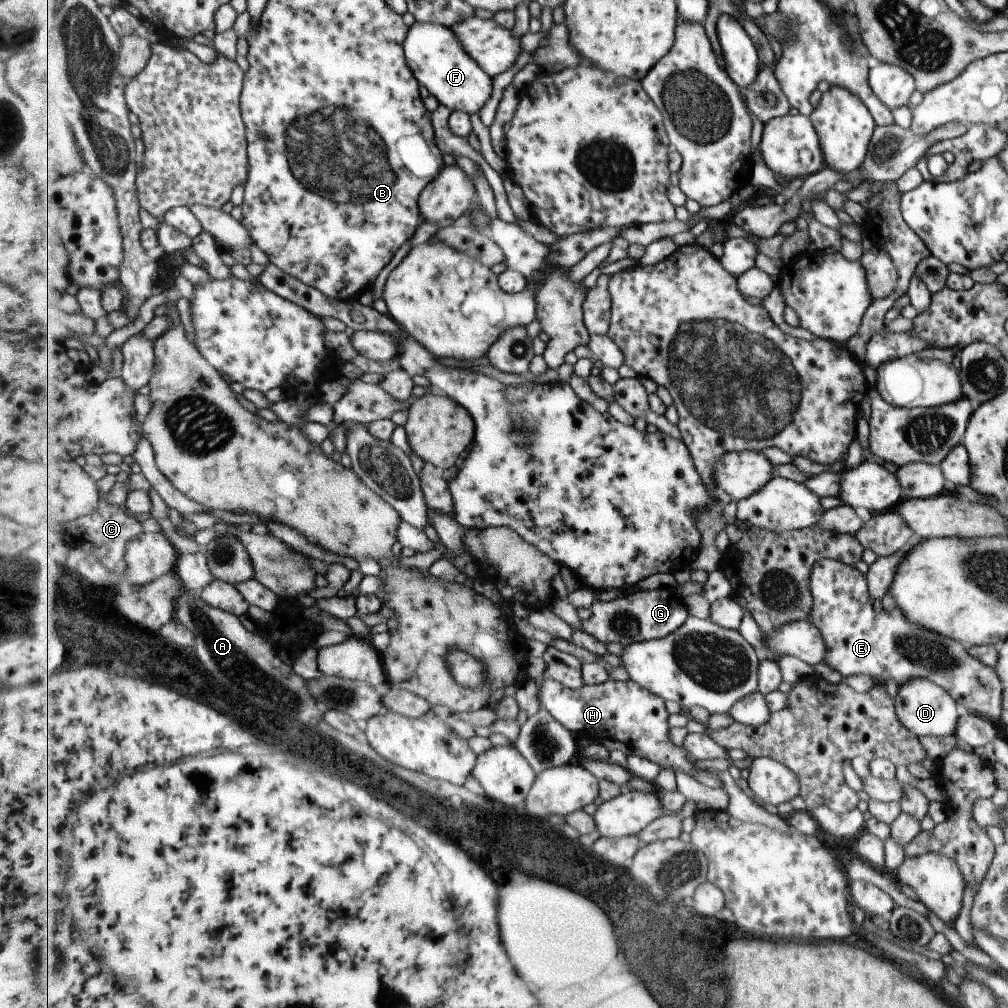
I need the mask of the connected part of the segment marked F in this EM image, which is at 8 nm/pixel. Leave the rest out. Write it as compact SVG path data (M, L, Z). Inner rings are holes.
M417 22L405 42L406 60L421 86L426 86L442 105L453 111L478 114L494 96L494 77L472 58L452 27L438 23Z

